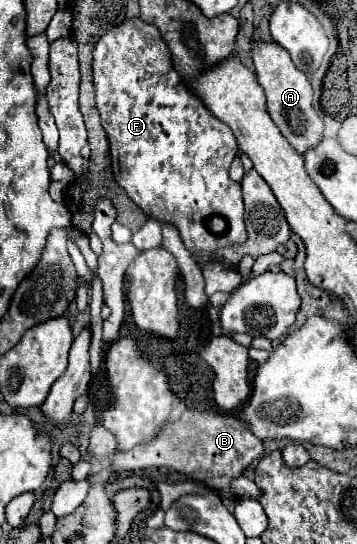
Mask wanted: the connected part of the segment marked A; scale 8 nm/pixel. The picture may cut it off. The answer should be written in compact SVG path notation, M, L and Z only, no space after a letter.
M276 42L254 44L254 66L256 66L258 84L264 88L268 100L268 112L272 120L280 128L282 136L296 148L296 152L304 156L306 150L320 144L324 132L324 120L312 106L312 86L308 76L292 64L290 56Z

